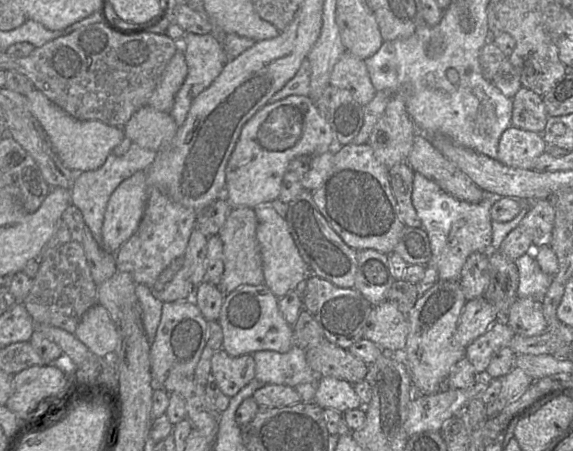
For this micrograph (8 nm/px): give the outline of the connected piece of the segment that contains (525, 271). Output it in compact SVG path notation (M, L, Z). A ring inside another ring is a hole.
M531 253L520 256L515 264L519 273L517 297L531 297L542 302L553 276L543 272Z

